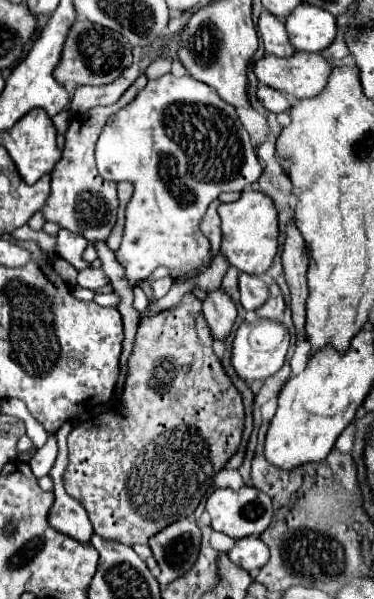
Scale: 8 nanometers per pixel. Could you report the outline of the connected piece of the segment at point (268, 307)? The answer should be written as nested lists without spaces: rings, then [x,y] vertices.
[[[272,281],[270,283],[270,297],[260,309],[256,309],[256,315],[258,317],[266,317],[266,319],[278,319],[284,313],[284,309],[286,309],[286,305],[284,305],[282,291],[280,291],[278,283]]]

